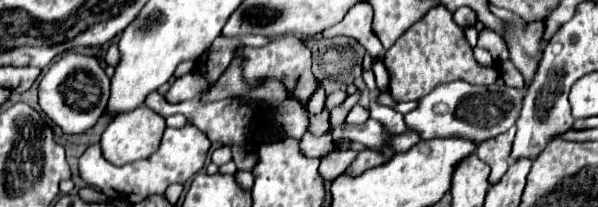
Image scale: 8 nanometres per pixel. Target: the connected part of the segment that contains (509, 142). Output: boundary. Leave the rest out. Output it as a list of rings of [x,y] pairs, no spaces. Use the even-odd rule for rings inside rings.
[[[513,126],[507,132],[479,144],[477,158],[491,166],[491,176],[489,176],[491,184],[499,182],[499,178],[507,172],[507,166],[509,166],[507,160],[511,154],[516,130],[516,126]]]

